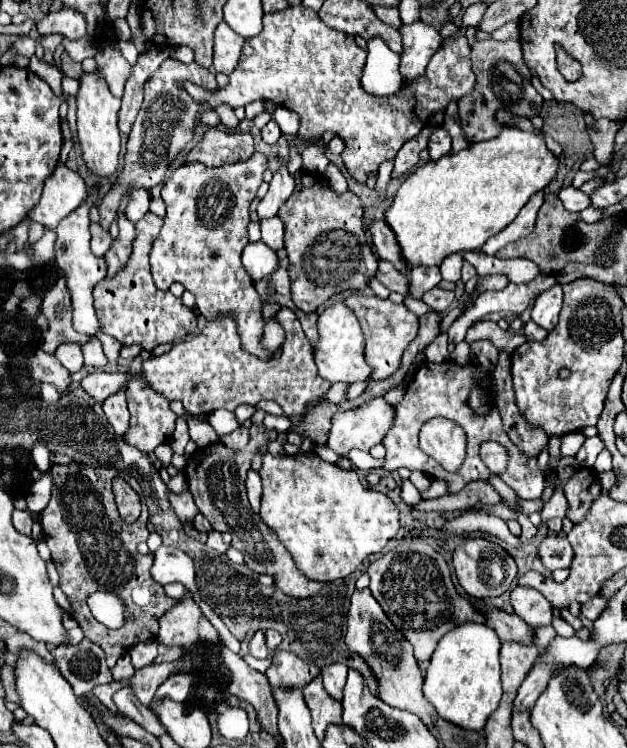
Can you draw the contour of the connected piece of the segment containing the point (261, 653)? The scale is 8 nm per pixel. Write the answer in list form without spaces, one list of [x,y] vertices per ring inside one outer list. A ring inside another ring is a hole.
[[[257,631],[251,641],[249,641],[249,655],[257,657],[257,659],[265,659],[269,655],[269,649],[265,645],[265,637],[263,637],[263,631]]]

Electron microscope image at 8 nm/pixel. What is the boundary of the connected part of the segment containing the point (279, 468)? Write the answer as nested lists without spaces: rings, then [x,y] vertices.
[[[315,451],[287,457],[275,457],[269,453],[269,457],[263,457],[263,467],[265,469],[259,471],[263,481],[261,519],[277,533],[303,575],[313,581],[333,581],[351,575],[363,559],[379,553],[399,531],[399,511],[385,493],[363,487],[355,471],[343,471],[323,459],[319,461]]]

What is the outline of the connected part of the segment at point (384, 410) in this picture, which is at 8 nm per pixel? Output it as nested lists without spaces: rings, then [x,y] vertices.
[[[377,397],[361,409],[335,413],[327,447],[345,457],[351,449],[369,451],[379,445],[395,421],[395,409]]]

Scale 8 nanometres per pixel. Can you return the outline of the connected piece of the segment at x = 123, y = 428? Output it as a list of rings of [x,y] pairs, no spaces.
[[[115,393],[113,397],[107,397],[103,403],[103,413],[109,421],[109,425],[115,429],[115,433],[119,437],[123,437],[127,433],[129,427],[129,411],[127,411],[127,403],[125,403],[125,393]]]

